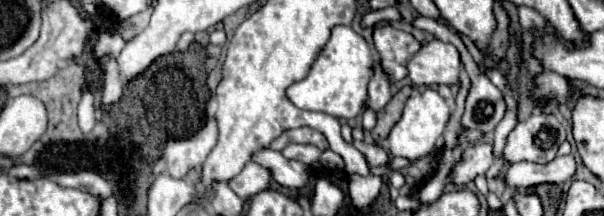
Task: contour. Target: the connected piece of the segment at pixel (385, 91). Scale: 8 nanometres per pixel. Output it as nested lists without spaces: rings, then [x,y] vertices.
[[[376,62],[376,68],[374,68],[374,78],[370,80],[368,84],[368,100],[366,100],[366,106],[372,108],[374,112],[380,112],[388,100],[392,98],[392,90],[390,90],[390,82],[384,74],[384,70],[380,68],[380,64]]]

